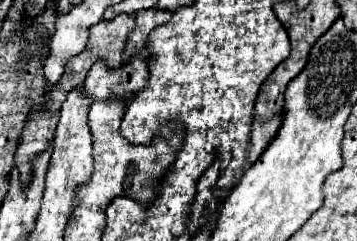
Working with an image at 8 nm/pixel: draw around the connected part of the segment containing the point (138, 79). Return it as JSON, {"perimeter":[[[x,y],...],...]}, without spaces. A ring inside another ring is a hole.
{"perimeter":[[[134,56],[130,64],[118,70],[110,70],[98,60],[86,82],[82,84],[82,92],[92,100],[108,100],[110,96],[122,96],[124,100],[132,100],[134,92],[140,92],[148,80],[148,64],[144,56]]]}

